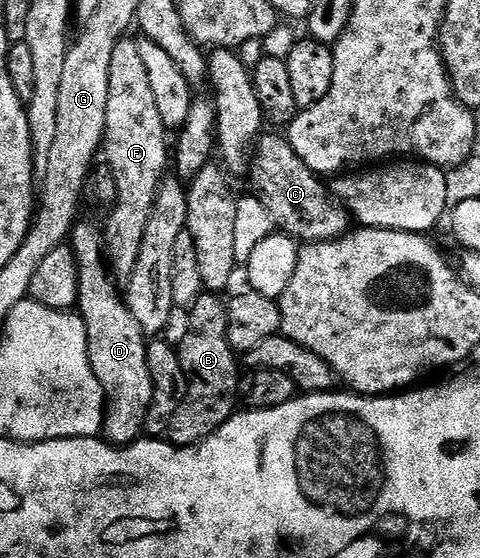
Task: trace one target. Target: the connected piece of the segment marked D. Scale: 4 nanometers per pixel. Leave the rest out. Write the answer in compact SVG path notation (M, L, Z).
M78 222L73 228L71 246L79 265L79 297L76 310L87 329L87 353L91 361L91 369L95 377L99 377L99 385L105 394L105 425L103 435L108 442L114 445L128 445L142 438L145 430L147 409L151 405L151 369L147 369L147 336L144 329L131 317L129 307L126 305L122 292L117 291L118 284L111 274L107 262L105 240L100 226L93 223Z

